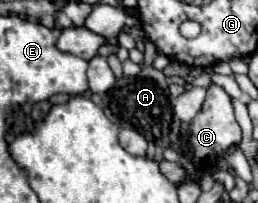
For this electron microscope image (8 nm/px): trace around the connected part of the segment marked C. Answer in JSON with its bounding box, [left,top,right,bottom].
[181,86,241,172]

